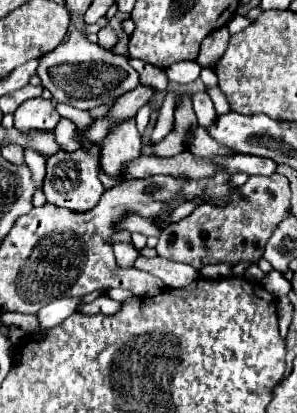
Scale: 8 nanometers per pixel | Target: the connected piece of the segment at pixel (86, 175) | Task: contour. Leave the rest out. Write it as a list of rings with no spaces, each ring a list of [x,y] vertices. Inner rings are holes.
[[[93,146],[89,152],[79,148],[77,152],[63,152],[59,150],[57,154],[47,158],[47,174],[43,180],[43,194],[49,204],[67,208],[71,212],[89,212],[97,206],[101,194],[103,194],[103,184],[99,182],[99,146]]]

